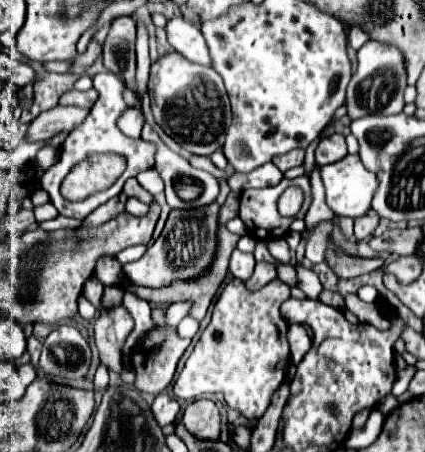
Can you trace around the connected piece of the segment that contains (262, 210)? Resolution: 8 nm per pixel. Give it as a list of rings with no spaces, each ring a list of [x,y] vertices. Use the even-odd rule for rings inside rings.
[[[302,175],[295,179],[282,179],[274,187],[266,189],[246,189],[240,195],[240,219],[246,223],[248,233],[258,239],[278,239],[284,237],[294,219],[282,217],[276,209],[276,201],[280,193],[296,185],[304,191],[304,202],[295,218],[304,219],[312,202],[310,178]]]

